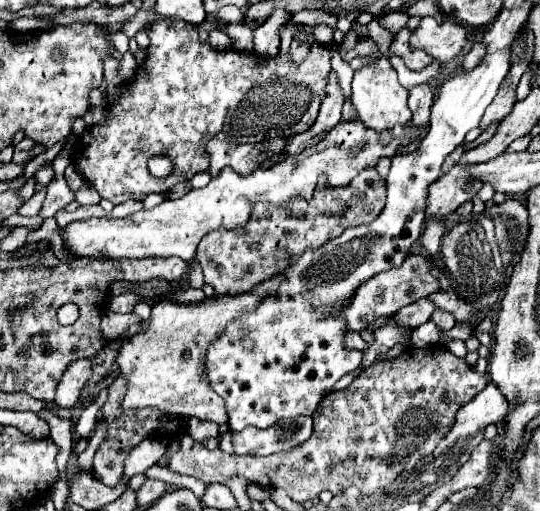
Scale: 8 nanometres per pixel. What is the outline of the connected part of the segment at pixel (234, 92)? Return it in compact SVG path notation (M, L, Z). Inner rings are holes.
M163 18L155 22L147 34L151 40L147 60L139 66L133 80L125 80L121 84L119 100L107 106L109 124L87 128L79 136L79 144L75 142L71 148L71 164L93 188L97 188L101 198L107 198L113 204L145 200L151 192L169 192L175 184L191 180L193 174L205 170L209 164L209 154L205 150L207 140L219 132L231 134L233 124L235 142L239 144L257 144L277 136L295 136L313 126L321 100L325 98L325 82L331 70L331 56L323 44L313 44L309 58L301 66L295 66L289 56L265 58L259 54L241 54L233 48L215 50L207 42L199 42L195 26L179 18ZM153 156L167 156L171 160L173 172L167 178L155 178L149 172L147 162Z

